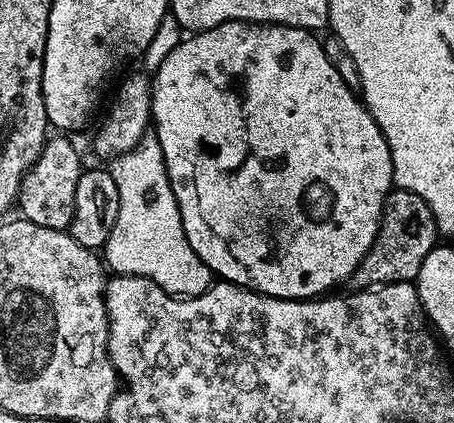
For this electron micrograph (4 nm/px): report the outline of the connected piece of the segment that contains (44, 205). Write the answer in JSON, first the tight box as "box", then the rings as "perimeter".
{"box":[18,136,82,230],"perimeter":[[[52,136],[47,139],[34,164],[24,173],[18,199],[19,213],[42,228],[68,230],[74,216],[74,192],[82,173],[80,154],[68,136]]]}

